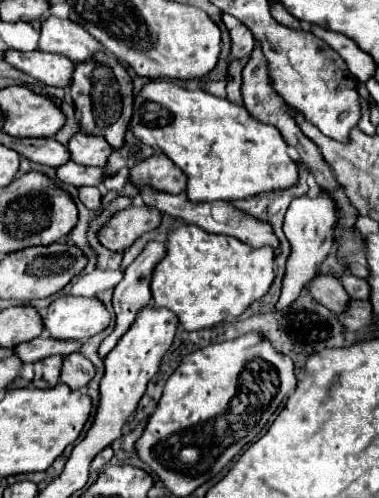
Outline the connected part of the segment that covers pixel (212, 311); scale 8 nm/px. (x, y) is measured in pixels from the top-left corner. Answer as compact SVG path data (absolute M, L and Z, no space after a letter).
M181 224L167 232L167 250L163 260L157 262L153 268L153 306L155 308L167 308L177 314L179 324L183 330L193 332L201 328L211 328L219 322L239 318L249 304L259 300L267 294L271 282L275 278L273 272L273 248L249 248L237 238L221 236L221 234L209 234L203 232L199 226Z

